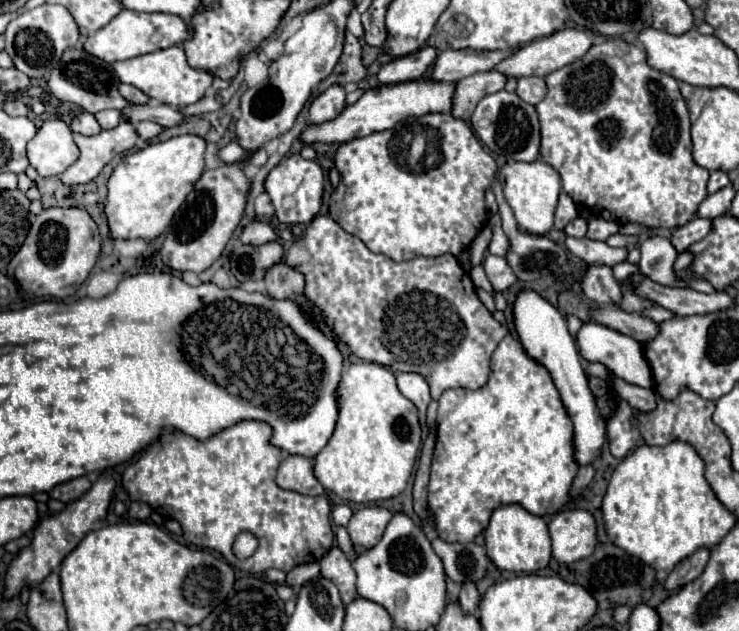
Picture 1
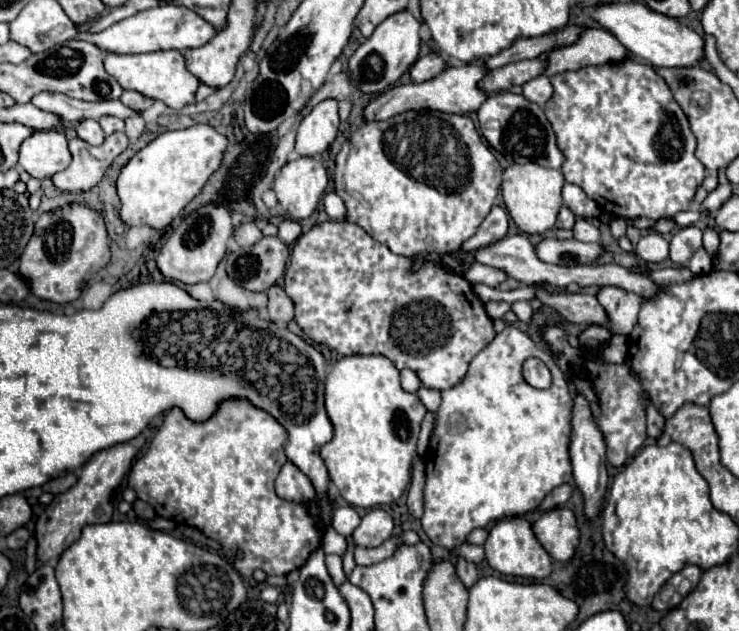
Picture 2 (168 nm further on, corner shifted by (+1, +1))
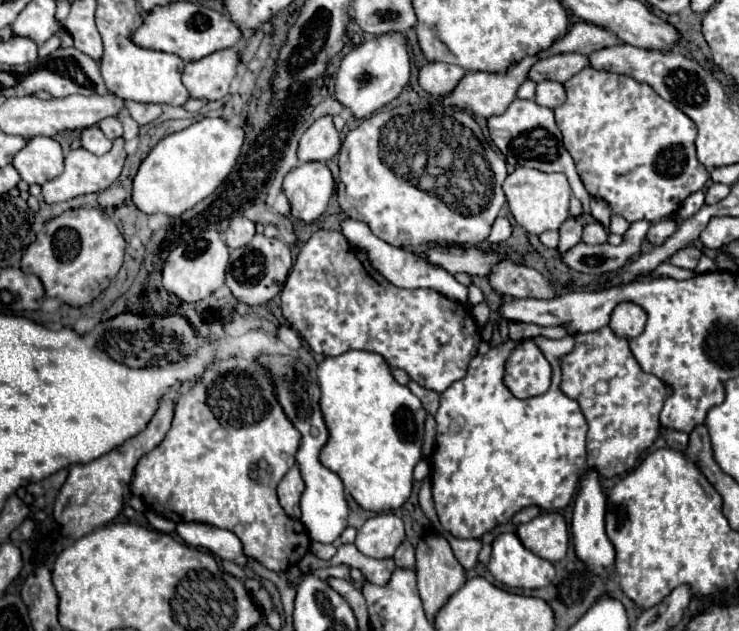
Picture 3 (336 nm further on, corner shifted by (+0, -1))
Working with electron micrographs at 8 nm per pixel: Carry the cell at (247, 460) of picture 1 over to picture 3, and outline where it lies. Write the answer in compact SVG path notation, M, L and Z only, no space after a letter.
M228 357L216 363L202 375L198 383L184 389L176 409L172 427L164 441L146 453L134 471L130 489L144 505L174 523L198 521L232 531L244 547L248 557L258 559L270 571L286 573L310 551L310 537L298 519L292 519L292 545L290 545L290 517L278 503L276 488L286 471L296 463L294 453L300 445L300 433L284 415L276 401L274 387L266 371L254 361L244 357Z

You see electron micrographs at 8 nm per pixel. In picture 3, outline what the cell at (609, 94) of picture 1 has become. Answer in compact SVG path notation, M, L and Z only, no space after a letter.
M586 67L566 81L564 89L566 101L554 109L556 125L564 135L564 145L576 163L576 171L586 191L592 197L604 199L610 205L612 215L620 215L630 223L640 219L660 221L674 215L688 195L704 189L710 173L696 157L694 121L676 105L664 101L650 85L626 75Z

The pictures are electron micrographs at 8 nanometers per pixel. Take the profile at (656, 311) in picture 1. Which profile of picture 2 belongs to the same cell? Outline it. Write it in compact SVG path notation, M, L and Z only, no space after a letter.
M603 287L597 293L601 307L607 313L607 327L613 335L629 335L637 323L641 297L619 287Z

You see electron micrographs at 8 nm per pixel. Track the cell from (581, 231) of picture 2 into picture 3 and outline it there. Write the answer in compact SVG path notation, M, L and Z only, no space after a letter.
M598 221L588 223L584 227L584 233L582 233L582 241L584 243L606 243L606 239L608 239L608 235L606 235L604 227Z

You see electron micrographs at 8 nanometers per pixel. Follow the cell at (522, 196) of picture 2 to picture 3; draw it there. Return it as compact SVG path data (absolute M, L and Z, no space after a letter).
M518 167L506 177L502 189L516 223L528 233L540 235L544 231L558 229L568 219L568 201L572 197L572 189L562 173L542 173L538 169Z

